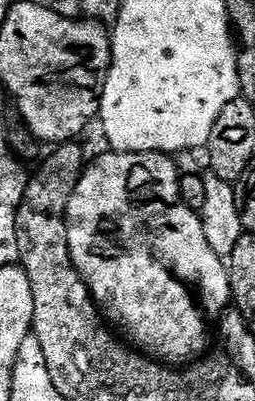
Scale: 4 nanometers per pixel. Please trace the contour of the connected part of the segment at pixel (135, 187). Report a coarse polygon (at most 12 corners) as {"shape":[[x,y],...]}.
{"shape":[[165,152],[106,153],[72,262],[137,351],[189,366],[227,265]]}

